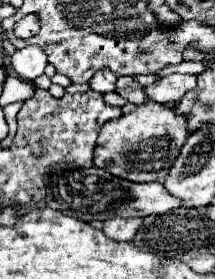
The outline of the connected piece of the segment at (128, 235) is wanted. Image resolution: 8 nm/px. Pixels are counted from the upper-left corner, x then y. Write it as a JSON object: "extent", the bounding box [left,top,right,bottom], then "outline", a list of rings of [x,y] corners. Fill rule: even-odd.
{"extent":[103,216,141,240],"outline":[[[115,216],[111,220],[103,222],[103,232],[105,236],[113,240],[133,240],[137,234],[137,228],[141,226],[141,218],[121,218]]]}

